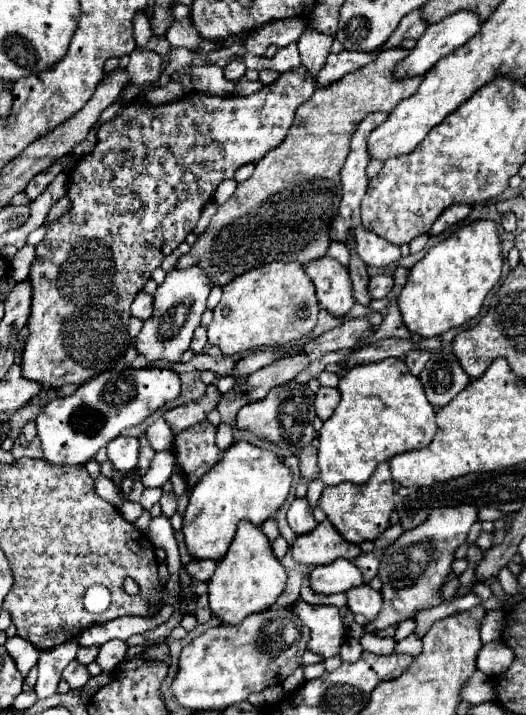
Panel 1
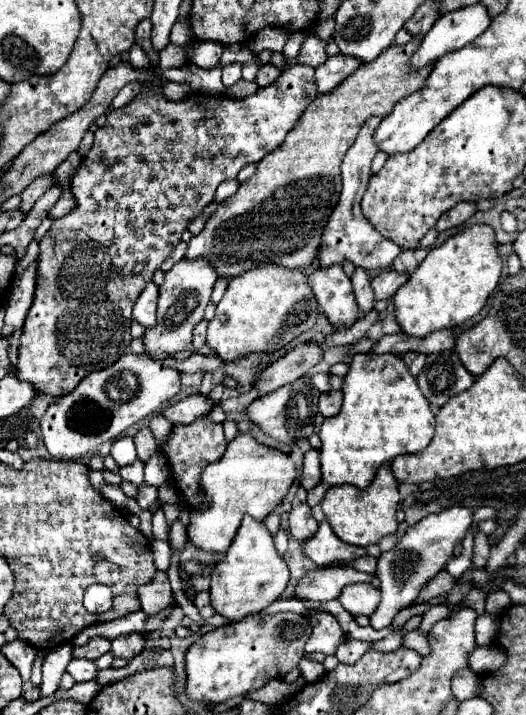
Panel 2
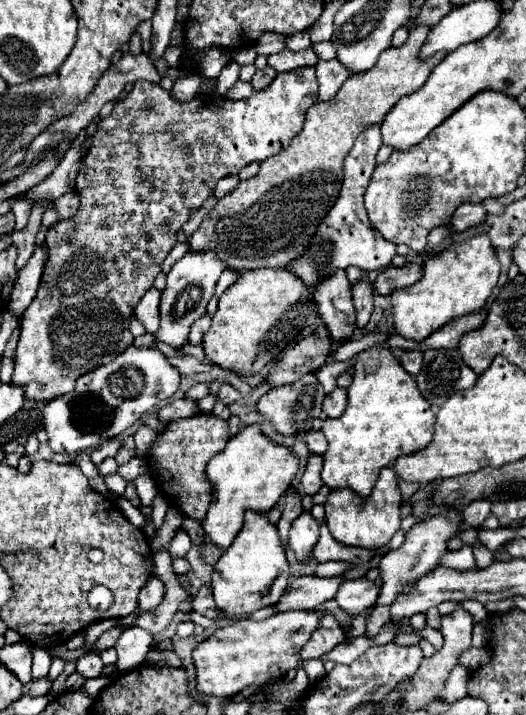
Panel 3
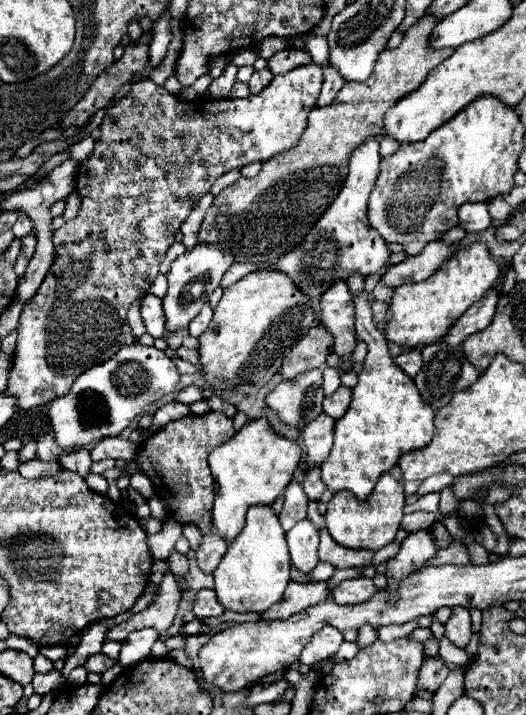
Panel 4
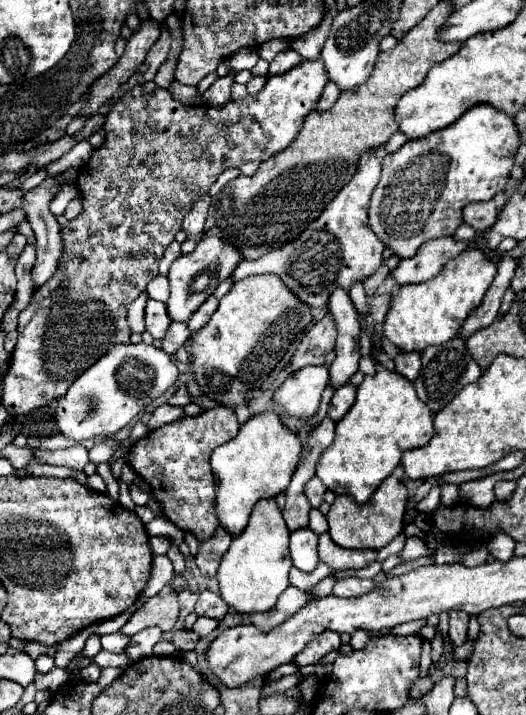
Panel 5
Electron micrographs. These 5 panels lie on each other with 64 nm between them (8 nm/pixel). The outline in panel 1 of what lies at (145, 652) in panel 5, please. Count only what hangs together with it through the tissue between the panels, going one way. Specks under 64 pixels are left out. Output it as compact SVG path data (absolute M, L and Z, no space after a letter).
M110 640L104 646L100 646L96 662L102 668L102 672L112 672L116 668L116 664L126 656L126 650L128 650L126 642L122 642L122 640Z

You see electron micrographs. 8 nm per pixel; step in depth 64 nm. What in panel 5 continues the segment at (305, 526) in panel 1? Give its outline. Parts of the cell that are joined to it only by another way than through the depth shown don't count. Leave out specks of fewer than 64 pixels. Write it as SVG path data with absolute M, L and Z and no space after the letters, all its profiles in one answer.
M310 528L290 532L290 556L298 570L312 572L318 566L318 536Z

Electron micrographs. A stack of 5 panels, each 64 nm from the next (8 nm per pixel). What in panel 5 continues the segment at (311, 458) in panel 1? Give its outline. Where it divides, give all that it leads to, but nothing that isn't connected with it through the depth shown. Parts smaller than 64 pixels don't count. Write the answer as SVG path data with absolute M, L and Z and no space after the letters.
M314 476L314 478L306 484L304 492L306 492L306 496L308 496L310 504L312 504L314 508L318 508L318 506L324 502L324 492L326 492L326 486L322 484L322 480L320 480L320 478L316 478L316 476Z

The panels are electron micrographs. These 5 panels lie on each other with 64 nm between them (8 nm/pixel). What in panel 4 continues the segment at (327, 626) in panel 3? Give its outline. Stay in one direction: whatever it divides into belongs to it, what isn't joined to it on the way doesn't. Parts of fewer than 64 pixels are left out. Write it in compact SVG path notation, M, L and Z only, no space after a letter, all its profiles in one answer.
M326 624L320 632L316 632L312 636L312 640L304 646L302 654L300 654L300 662L302 664L308 664L308 666L314 666L322 660L328 660L340 646L342 642L342 632L330 624Z

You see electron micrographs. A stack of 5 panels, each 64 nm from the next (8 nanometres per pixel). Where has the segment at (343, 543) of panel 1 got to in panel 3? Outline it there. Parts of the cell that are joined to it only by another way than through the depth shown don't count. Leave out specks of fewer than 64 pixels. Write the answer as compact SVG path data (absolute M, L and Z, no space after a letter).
M326 522L320 524L320 538L312 550L312 556L318 564L328 562L328 560L346 560L346 562L368 562L374 554L372 550L366 548L354 548L354 546L344 546L342 542L336 542L334 536L330 534Z

